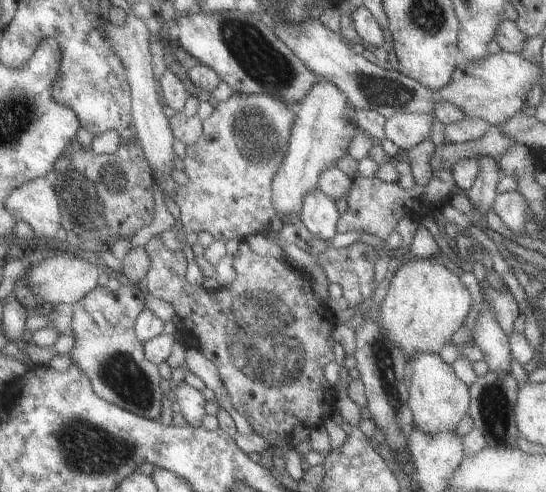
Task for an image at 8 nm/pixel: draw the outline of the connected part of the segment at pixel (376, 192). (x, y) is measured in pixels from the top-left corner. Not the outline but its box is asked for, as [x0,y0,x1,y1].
[336,169,454,240]

